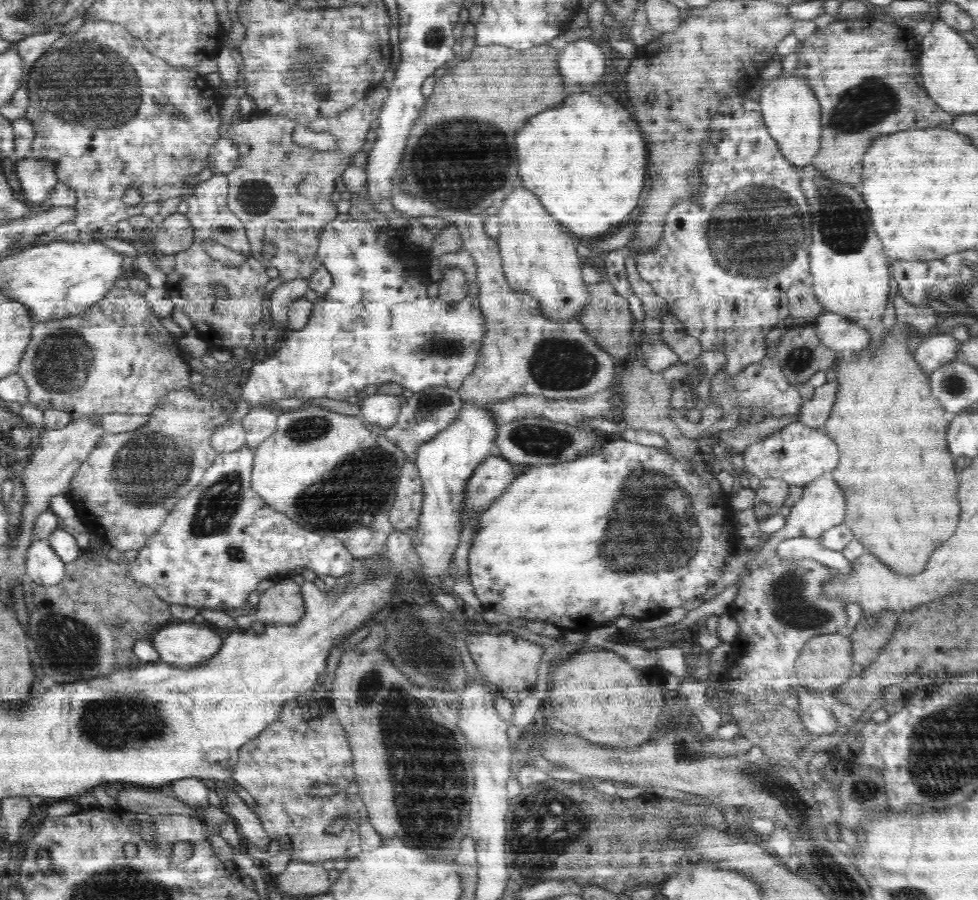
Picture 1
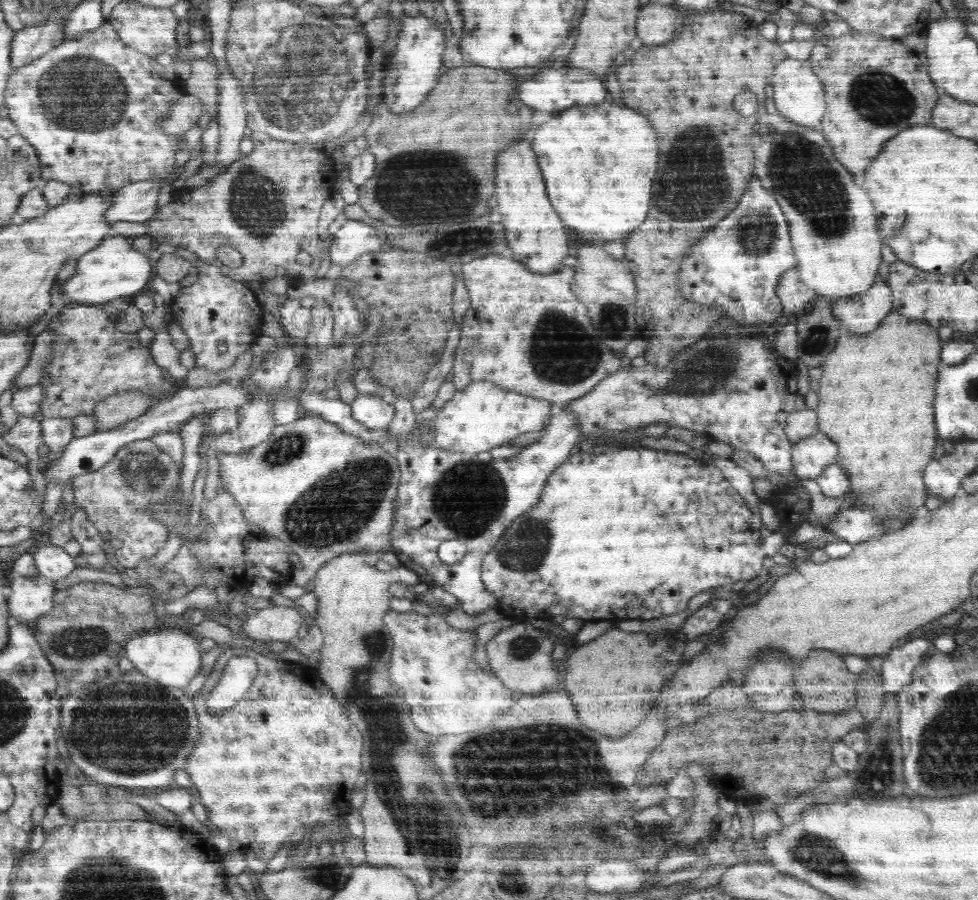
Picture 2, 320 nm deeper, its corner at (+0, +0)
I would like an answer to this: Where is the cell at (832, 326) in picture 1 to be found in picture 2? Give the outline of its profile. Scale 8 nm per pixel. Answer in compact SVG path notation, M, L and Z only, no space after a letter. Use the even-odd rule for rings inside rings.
M880 276L870 290L833 304L834 317L840 319L847 332L852 334L874 332L892 312L891 289Z

